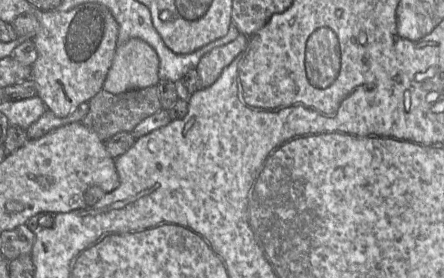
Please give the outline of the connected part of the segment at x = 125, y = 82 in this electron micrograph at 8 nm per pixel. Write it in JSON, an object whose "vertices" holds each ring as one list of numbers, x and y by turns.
{"vertices":[[139,38,117,45,114,59,102,90,113,94,131,89,157,86,159,58,154,48]]}

